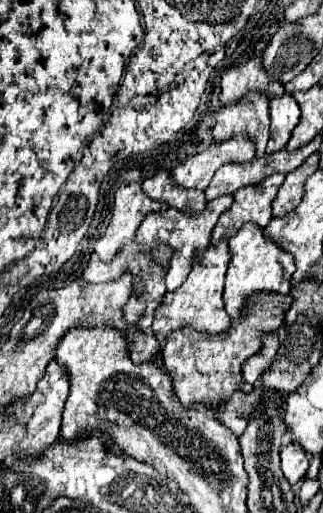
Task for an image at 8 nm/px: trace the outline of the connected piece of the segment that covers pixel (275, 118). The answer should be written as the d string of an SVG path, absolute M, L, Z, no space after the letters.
M281 96L269 100L271 110L271 138L267 144L267 154L273 154L277 150L283 150L291 130L299 122L299 106L293 100L293 96Z

